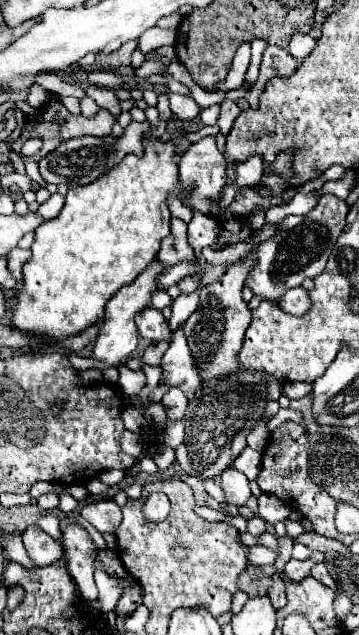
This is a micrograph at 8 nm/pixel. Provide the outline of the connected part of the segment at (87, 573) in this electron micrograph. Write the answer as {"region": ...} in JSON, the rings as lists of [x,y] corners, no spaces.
{"region":[[[73,523],[63,531],[63,549],[67,553],[67,569],[75,577],[81,587],[85,601],[97,599],[97,587],[93,581],[95,565],[97,565],[97,545],[89,537],[89,533]]]}

